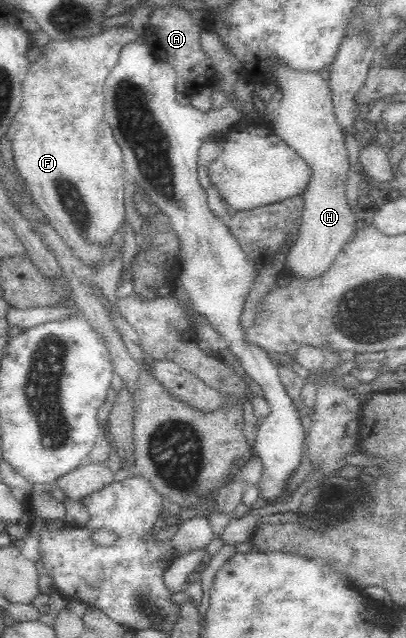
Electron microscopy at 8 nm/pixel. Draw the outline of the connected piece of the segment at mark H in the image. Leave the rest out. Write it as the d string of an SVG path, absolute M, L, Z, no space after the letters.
M277 57L272 58L270 65L271 80L281 90L283 98L263 119L311 167L311 178L302 192L302 223L286 256L285 270L293 278L311 282L327 273L345 243L359 229L357 216L351 211L345 193L349 172L347 149L335 118L329 81L325 81L318 72L290 70Z

